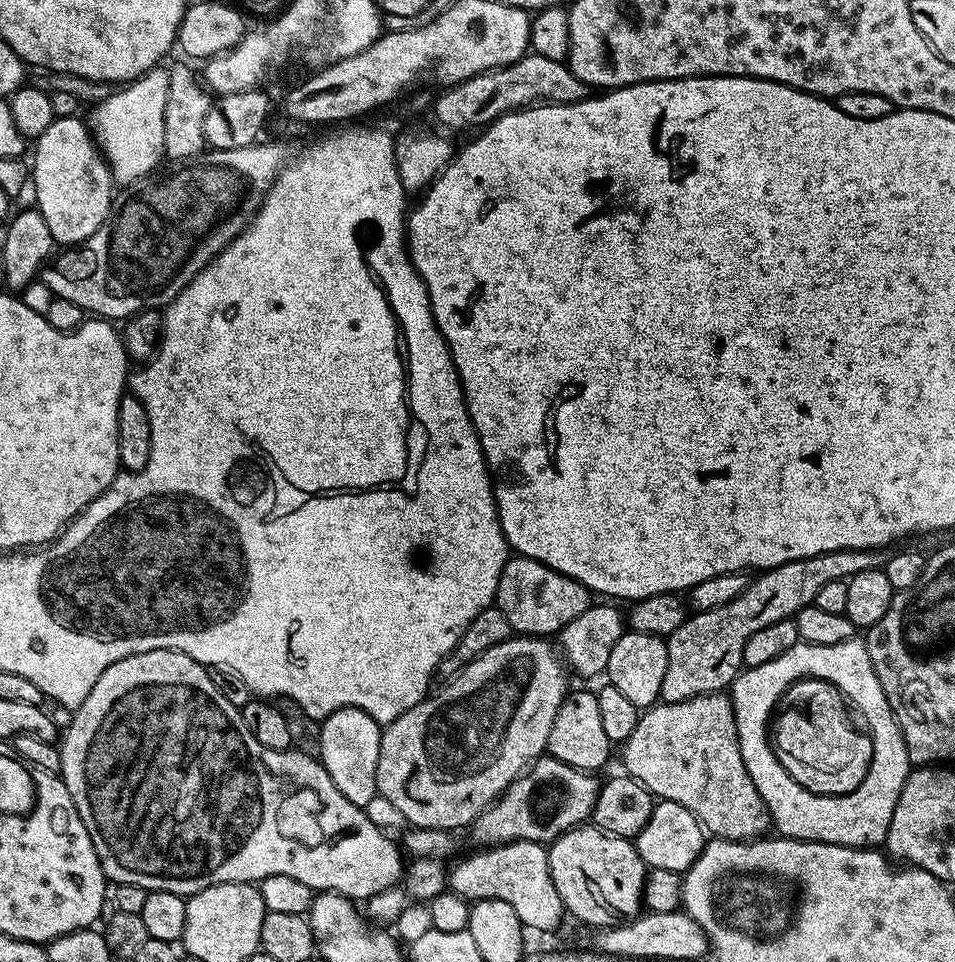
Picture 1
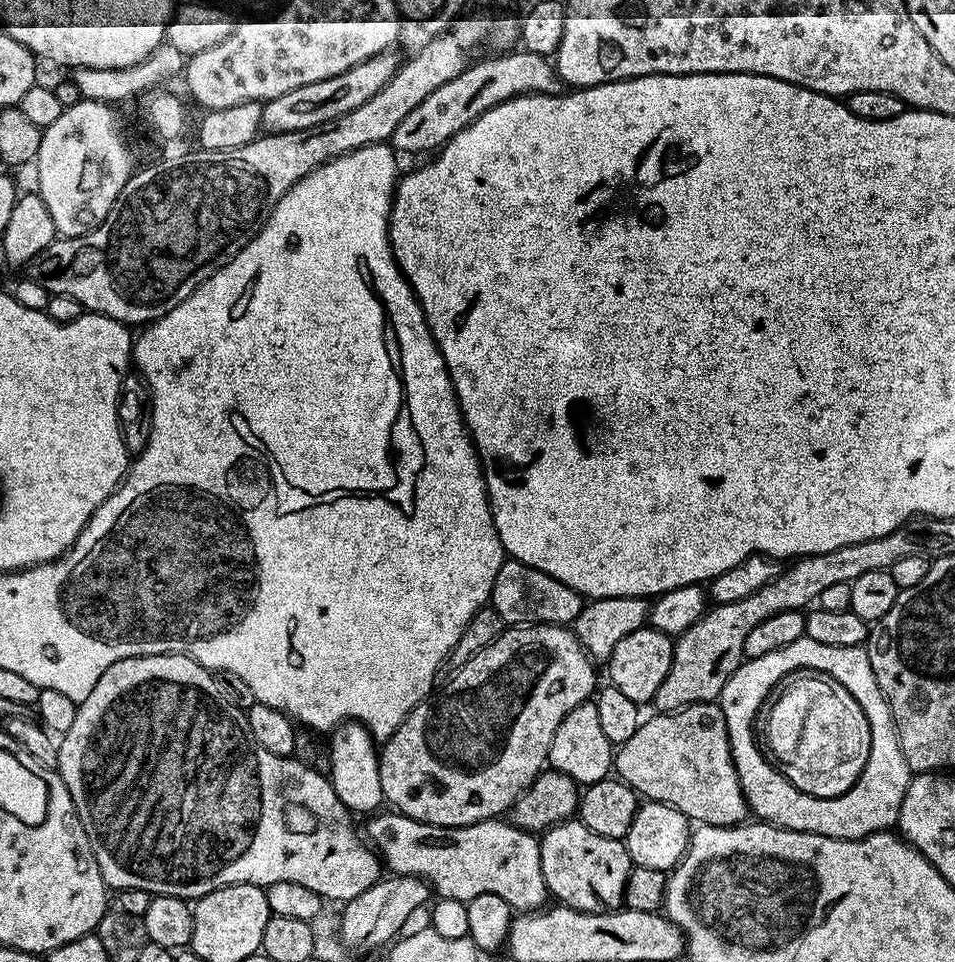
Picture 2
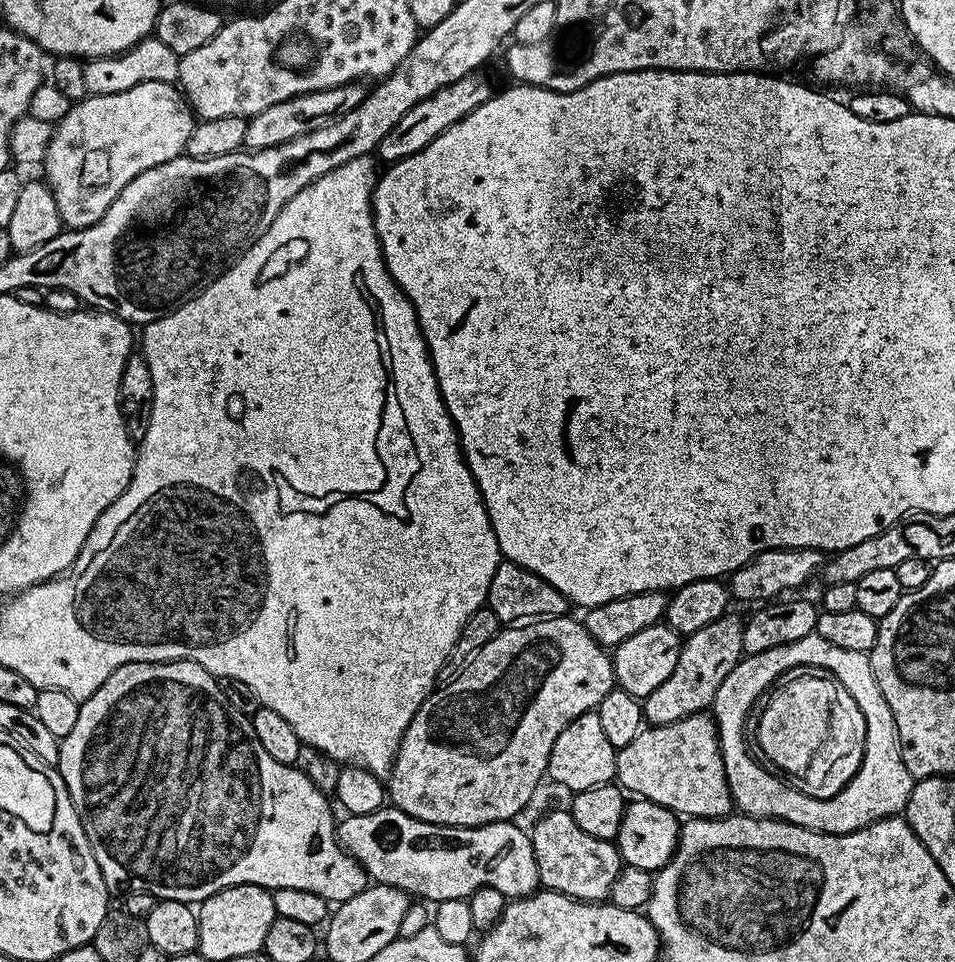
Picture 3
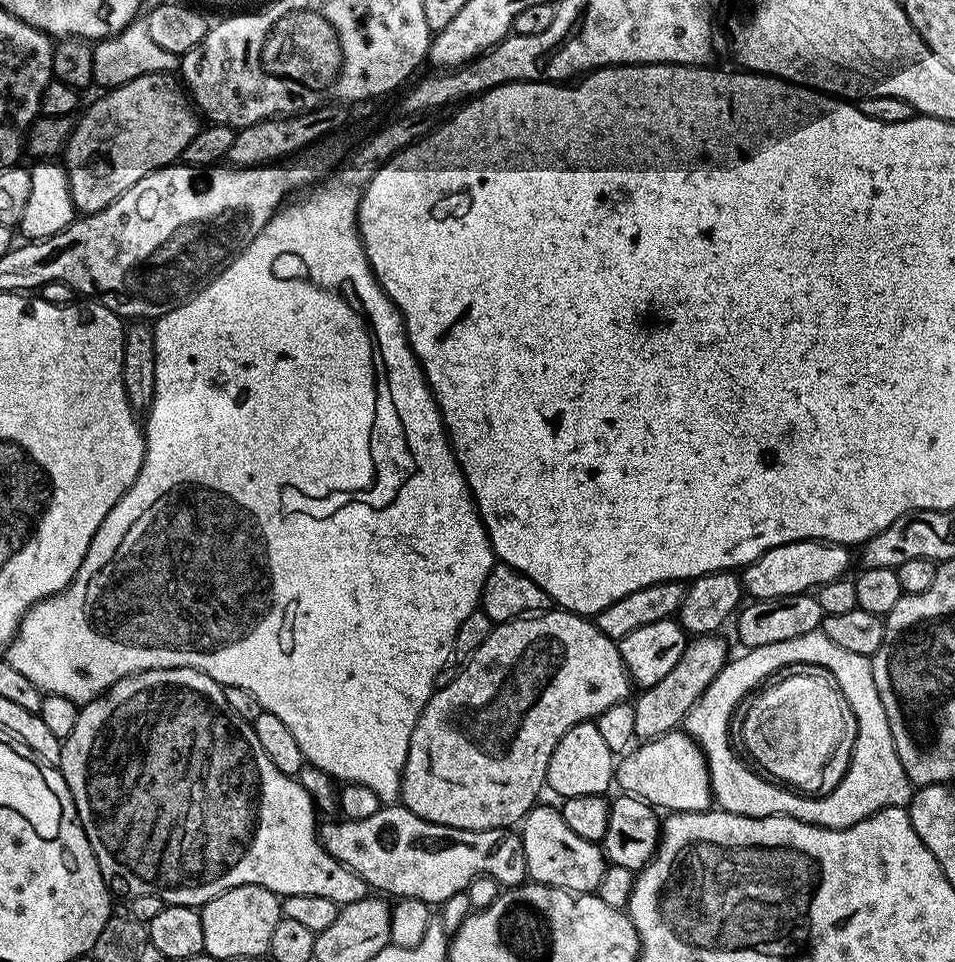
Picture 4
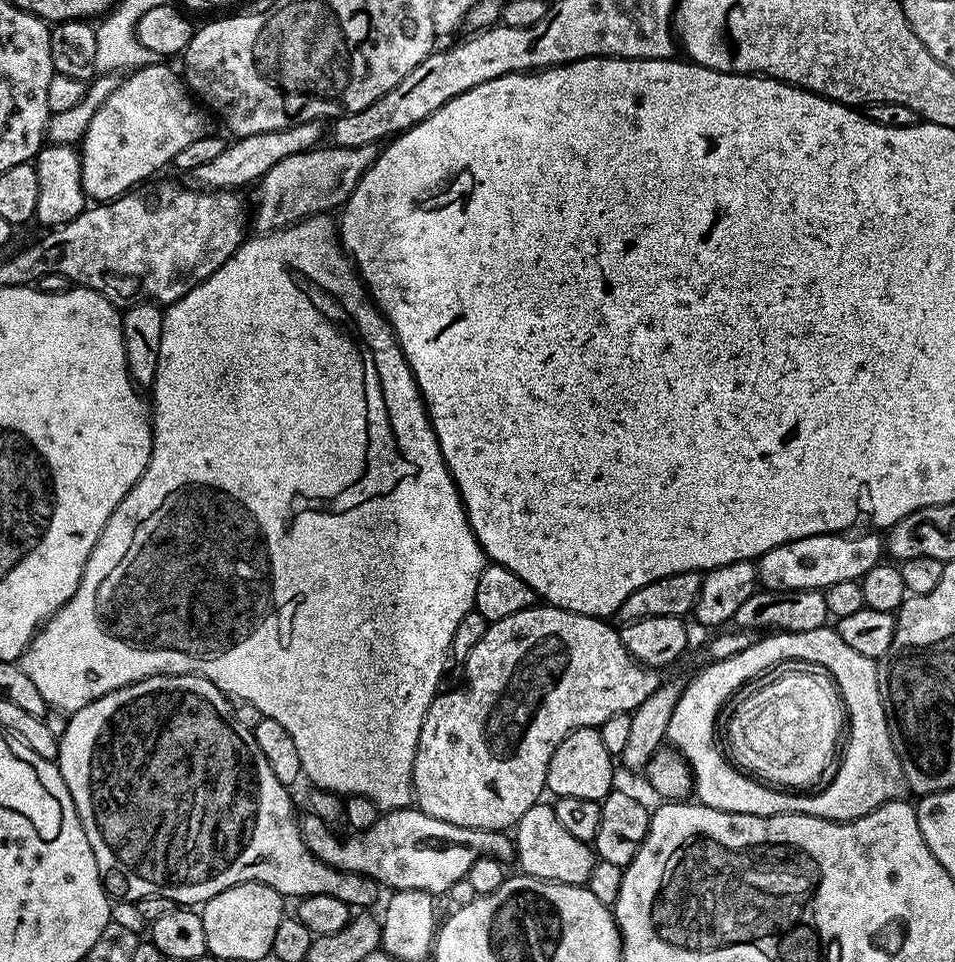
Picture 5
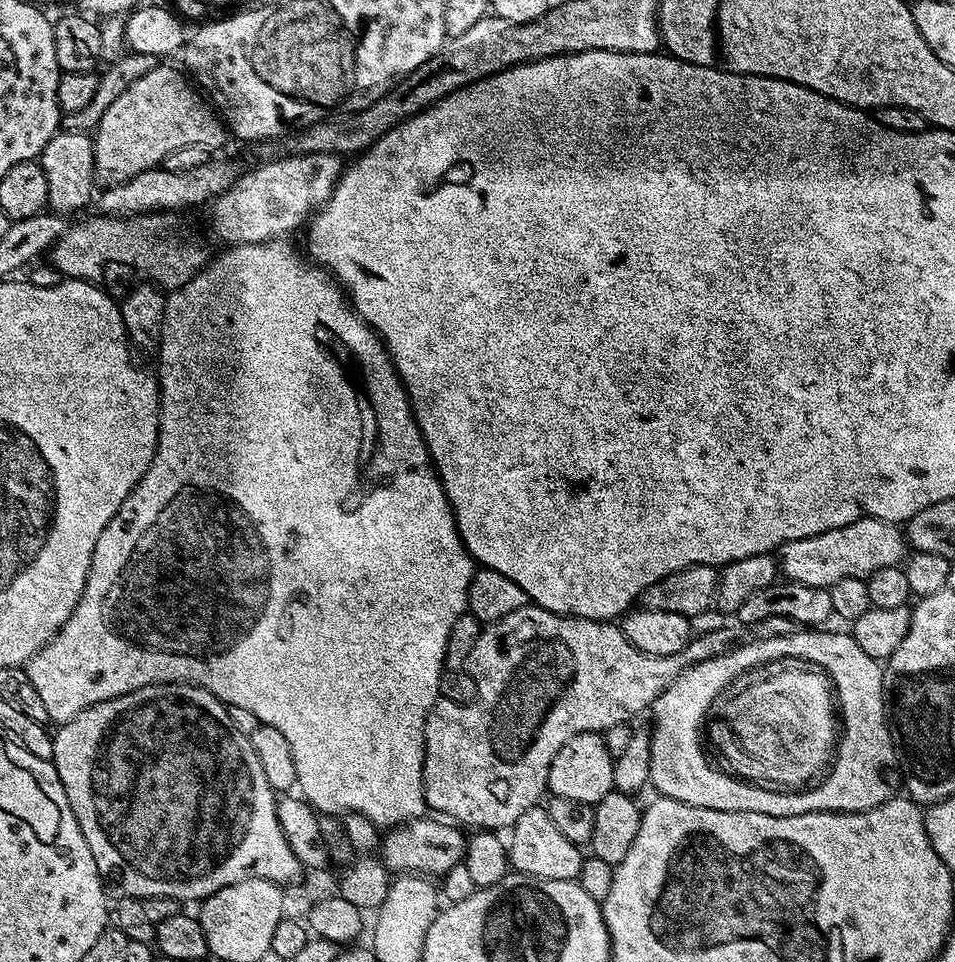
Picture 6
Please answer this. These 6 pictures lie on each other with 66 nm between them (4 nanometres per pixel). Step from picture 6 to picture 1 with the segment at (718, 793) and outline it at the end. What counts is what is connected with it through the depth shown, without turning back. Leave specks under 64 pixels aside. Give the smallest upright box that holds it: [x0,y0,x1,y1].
[730,638,910,848]

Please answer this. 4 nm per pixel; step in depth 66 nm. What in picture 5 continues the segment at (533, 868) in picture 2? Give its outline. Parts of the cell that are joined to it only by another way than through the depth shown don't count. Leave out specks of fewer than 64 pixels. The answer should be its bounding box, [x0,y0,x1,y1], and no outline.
[300,806,514,894]

